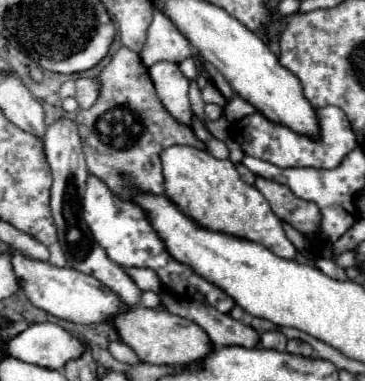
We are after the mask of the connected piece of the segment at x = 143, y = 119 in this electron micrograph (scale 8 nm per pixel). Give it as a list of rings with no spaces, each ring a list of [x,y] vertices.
[[[121,47],[101,71],[99,81],[103,85],[97,103],[91,109],[77,113],[77,129],[85,149],[89,171],[107,183],[107,187],[121,199],[131,199],[133,193],[157,193],[165,191],[159,153],[171,145],[191,145],[205,149],[195,137],[191,127],[177,123],[161,105],[147,67],[139,55]]]

